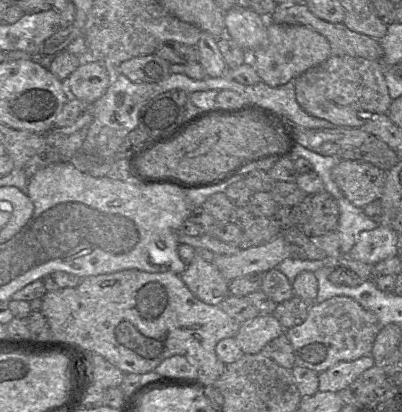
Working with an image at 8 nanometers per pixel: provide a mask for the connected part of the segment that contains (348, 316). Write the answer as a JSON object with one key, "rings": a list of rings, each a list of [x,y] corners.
{"rings":[[[335,296],[321,303],[313,303],[306,320],[285,333],[292,345],[295,366],[321,373],[341,361],[354,361],[371,355],[380,330],[376,315],[357,301],[346,296]]]}

